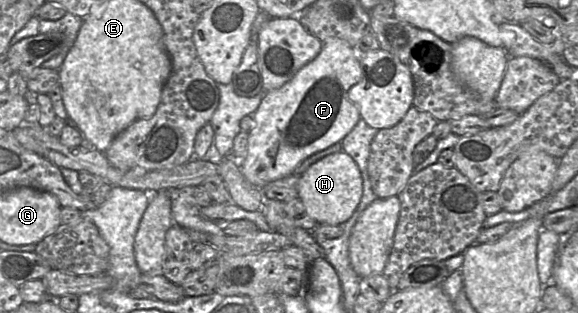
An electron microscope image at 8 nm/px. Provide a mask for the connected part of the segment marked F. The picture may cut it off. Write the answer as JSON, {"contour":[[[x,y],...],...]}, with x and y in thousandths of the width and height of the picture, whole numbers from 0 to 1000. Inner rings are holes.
{"contour":[[[569,121],[561,131],[545,188],[524,211],[488,278],[460,294],[446,348],[439,358],[441,403],[431,422],[426,502],[417,514],[420,559],[441,594],[458,588],[507,556],[512,534],[538,495],[592,454],[623,383],[623,358],[602,310],[604,284],[628,246],[623,176],[600,131]]]}

